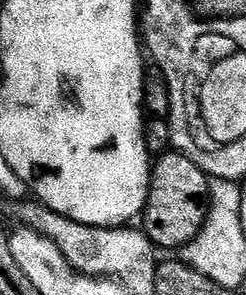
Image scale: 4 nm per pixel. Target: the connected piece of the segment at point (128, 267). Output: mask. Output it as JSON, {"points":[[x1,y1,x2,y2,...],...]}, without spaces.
{"points":[[30,204,24,205,23,207,23,218,28,227,32,230,37,230,41,234,46,234,48,238,51,238,55,241,61,248,61,252,65,257,68,258,69,261,71,261,71,266,79,271,80,274,90,274,92,276,123,276,119,274,147,274,150,275,153,270,153,262,151,266,151,250,153,251,153,243,150,238,147,237,146,233,142,229,139,230,127,230,131,228,124,228,123,226,86,226,85,224,81,224,80,222,74,222,72,218,62,218,59,214,54,214,53,211,48,210,46,206,42,204,34,204,35,206,29,206]]}

